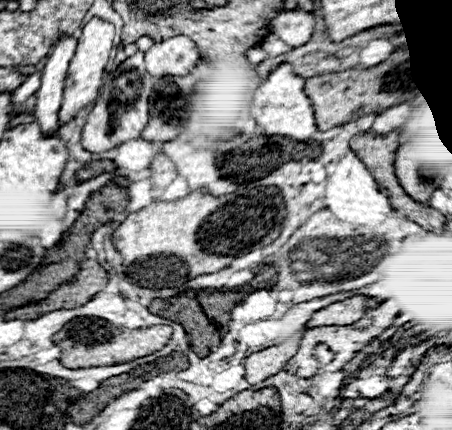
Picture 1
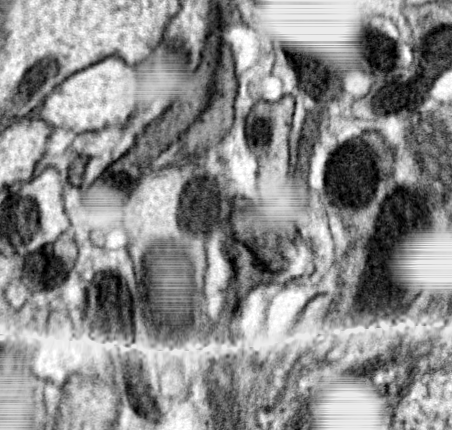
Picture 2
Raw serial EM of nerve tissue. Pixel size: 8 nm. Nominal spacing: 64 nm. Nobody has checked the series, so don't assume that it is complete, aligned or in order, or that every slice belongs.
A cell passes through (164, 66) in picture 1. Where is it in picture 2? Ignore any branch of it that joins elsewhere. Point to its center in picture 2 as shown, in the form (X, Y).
(17, 293)

